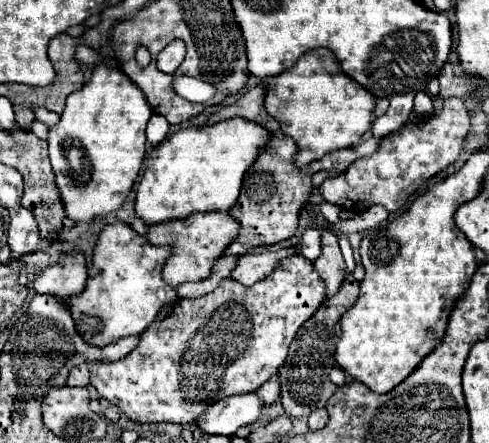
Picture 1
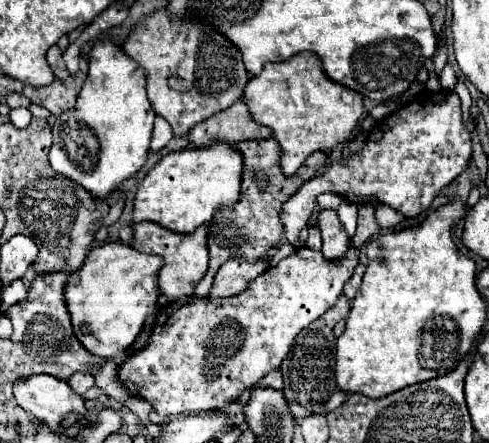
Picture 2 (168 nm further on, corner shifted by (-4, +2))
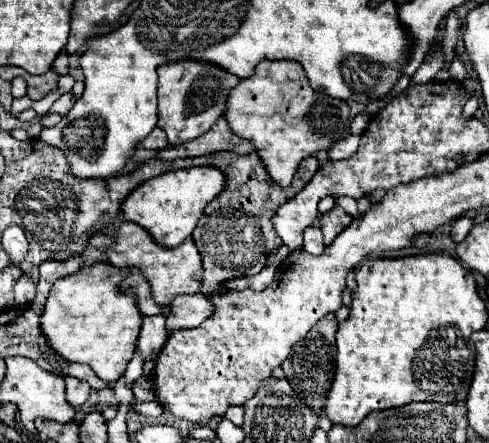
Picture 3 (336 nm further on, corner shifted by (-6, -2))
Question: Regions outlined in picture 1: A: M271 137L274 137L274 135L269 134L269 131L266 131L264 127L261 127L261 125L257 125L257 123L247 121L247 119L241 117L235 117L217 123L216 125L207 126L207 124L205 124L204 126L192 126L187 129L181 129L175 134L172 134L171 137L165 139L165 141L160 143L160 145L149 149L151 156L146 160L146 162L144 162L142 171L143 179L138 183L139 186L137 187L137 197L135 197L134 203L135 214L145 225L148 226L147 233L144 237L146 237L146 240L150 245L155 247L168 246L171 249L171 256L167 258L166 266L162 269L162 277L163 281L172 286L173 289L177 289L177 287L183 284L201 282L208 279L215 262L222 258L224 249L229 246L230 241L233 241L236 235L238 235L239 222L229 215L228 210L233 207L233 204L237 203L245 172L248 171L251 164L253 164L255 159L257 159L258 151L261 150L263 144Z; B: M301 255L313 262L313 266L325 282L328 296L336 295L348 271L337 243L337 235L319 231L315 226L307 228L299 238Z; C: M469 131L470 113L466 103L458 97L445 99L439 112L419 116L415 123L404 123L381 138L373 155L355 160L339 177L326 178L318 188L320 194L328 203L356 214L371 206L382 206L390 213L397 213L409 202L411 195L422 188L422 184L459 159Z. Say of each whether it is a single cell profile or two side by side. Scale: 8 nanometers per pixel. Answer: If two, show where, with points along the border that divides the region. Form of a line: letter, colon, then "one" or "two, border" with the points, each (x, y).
A: two, border (227, 211), (194, 212), (184, 218), (167, 220), (148, 226)
B: two, border (321, 232), (320, 253), (313, 262)
C: one

